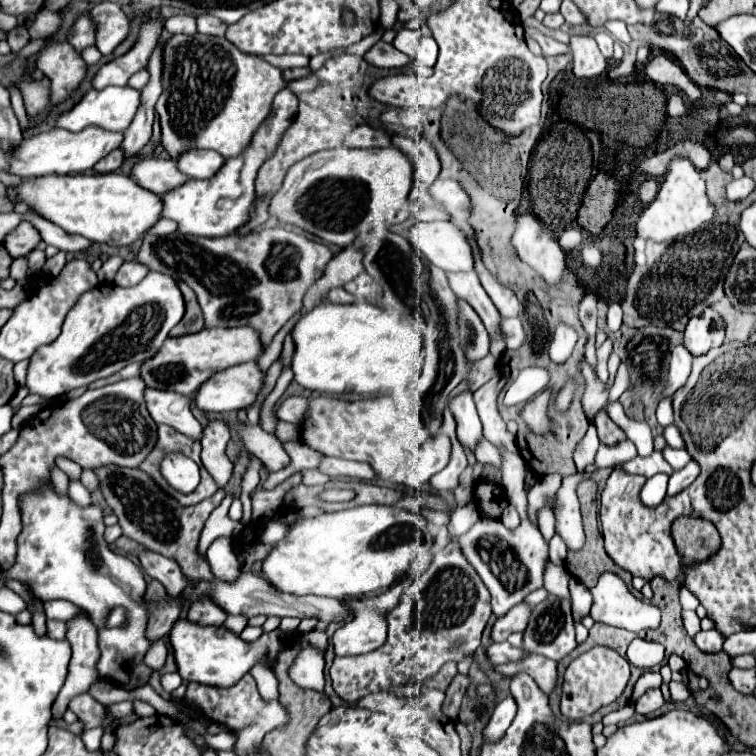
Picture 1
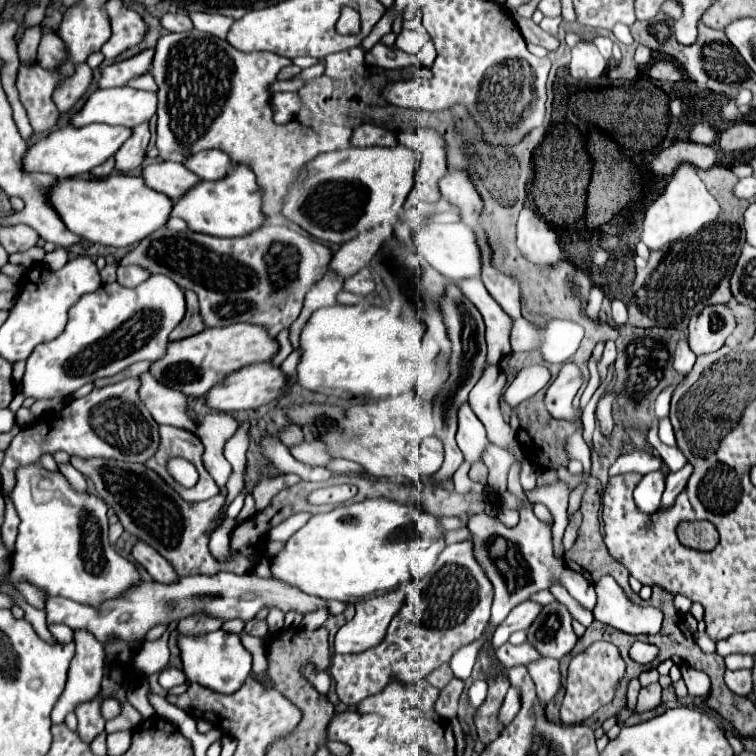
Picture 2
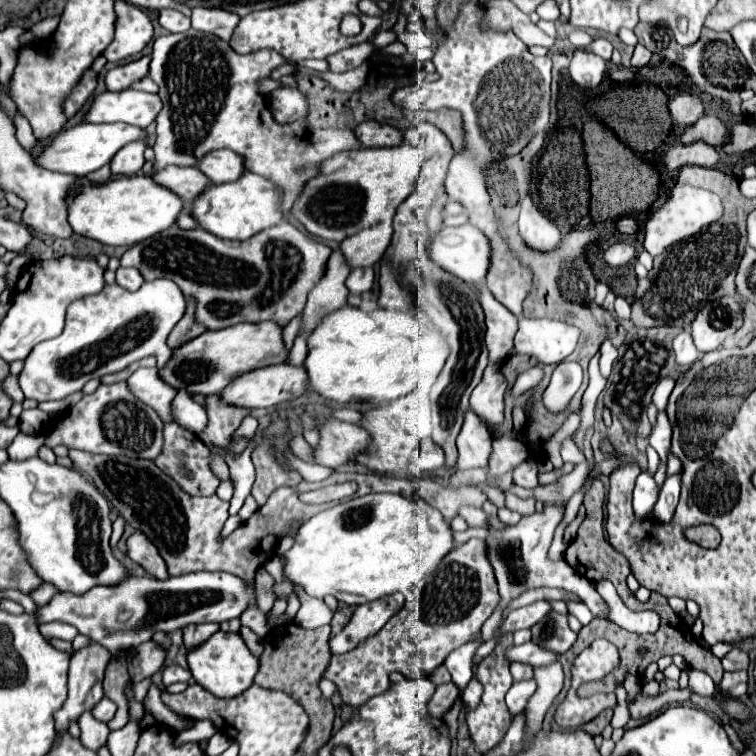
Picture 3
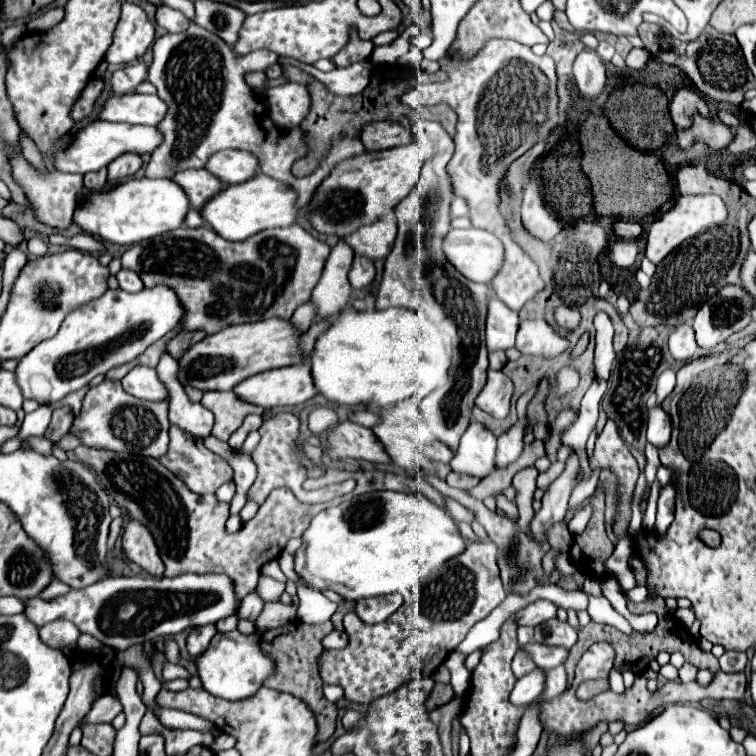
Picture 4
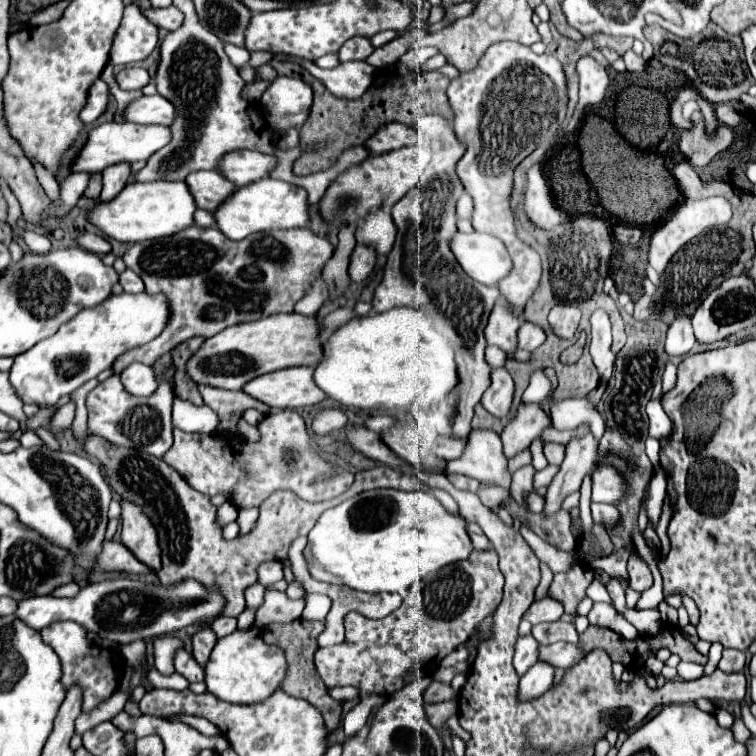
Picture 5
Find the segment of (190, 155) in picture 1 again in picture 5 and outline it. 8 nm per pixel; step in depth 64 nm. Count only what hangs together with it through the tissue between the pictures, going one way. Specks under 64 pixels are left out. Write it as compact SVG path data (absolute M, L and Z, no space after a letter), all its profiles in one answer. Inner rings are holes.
M238 150L222 156L220 172L236 186L246 186L266 178L276 168L276 156L254 150Z

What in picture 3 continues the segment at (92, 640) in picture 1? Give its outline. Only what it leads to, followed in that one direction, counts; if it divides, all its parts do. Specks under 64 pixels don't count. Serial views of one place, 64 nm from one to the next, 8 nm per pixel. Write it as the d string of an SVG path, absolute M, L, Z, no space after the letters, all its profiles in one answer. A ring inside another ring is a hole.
M92 642L90 646L78 650L72 660L70 660L70 674L68 674L68 698L64 702L64 706L54 714L56 720L56 738L54 738L54 746L58 746L60 738L64 732L68 732L68 726L72 720L78 720L78 716L82 716L82 712L88 712L94 708L94 704L98 704L98 700L102 700L104 692L102 692L102 680L104 680L104 670L110 662L112 654L110 650L106 650L104 646Z

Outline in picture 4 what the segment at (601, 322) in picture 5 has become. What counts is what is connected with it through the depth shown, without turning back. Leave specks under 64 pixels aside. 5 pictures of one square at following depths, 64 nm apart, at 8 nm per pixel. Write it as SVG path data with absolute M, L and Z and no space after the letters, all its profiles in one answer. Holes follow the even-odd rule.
M600 312L600 316L594 316L594 326L596 326L596 348L594 348L596 376L608 380L612 372L612 362L616 358L613 348L613 324L606 312Z

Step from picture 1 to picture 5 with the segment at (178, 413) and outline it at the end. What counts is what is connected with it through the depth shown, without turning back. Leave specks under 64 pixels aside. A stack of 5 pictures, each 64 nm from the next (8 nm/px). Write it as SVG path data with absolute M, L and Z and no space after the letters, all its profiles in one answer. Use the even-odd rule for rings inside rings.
M134 362L128 368L124 368L120 380L124 388L136 396L150 396L156 390L156 376L152 368L140 362Z

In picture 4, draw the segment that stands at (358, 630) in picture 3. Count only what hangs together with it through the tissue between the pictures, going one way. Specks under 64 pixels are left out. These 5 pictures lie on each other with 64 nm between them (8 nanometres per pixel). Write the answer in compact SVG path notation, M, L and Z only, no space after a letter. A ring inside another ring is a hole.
M390 594L390 596L374 596L368 600L356 600L354 608L364 622L378 624L386 620L392 612L396 612L402 606L402 602L404 600L400 594ZM332 630L322 640L322 646L326 650L330 650L330 648L344 648L346 644L348 644L348 636L346 636L346 632L340 632L340 630Z

